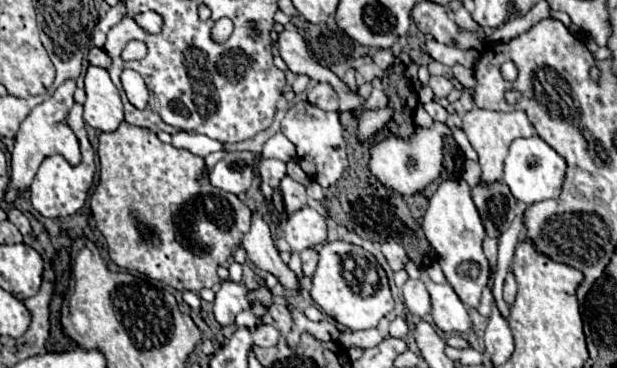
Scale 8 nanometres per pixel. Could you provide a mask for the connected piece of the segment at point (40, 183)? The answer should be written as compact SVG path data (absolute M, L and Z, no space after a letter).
M75 104L69 112L69 126L73 128L73 132L77 134L79 142L81 142L81 150L83 150L83 162L79 166L69 166L65 158L61 156L51 156L45 158L43 164L39 166L35 180L31 184L31 202L33 208L43 214L45 218L61 218L61 216L71 216L75 212L79 212L87 200L89 188L93 184L93 176L95 176L95 160L93 160L93 148L87 140L87 132L85 132L85 122L83 122L83 106Z

